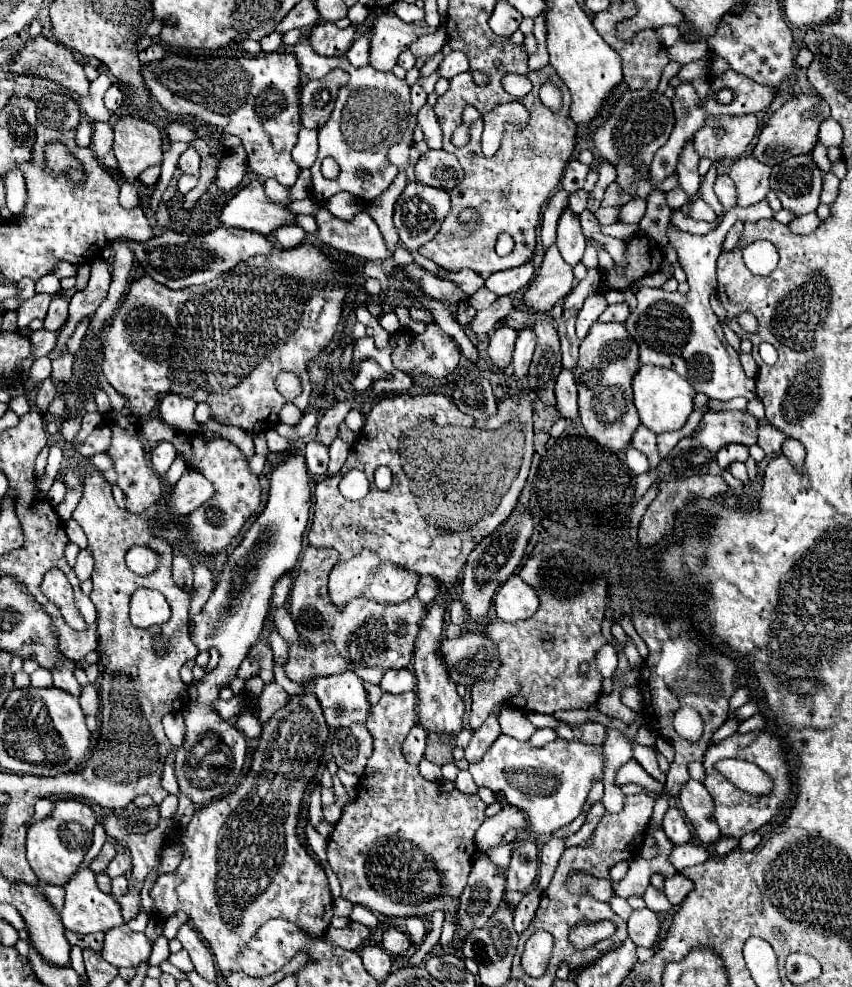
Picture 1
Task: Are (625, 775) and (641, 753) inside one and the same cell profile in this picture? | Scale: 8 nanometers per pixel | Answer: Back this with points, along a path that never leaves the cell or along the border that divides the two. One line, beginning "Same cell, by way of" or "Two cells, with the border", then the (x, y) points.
Two cells, with the border (633, 758), (636, 759), (645, 768), (645, 771), (647, 771), (649, 775), (652, 775), (655, 779), (657, 779), (657, 781), (660, 781), (664, 784)

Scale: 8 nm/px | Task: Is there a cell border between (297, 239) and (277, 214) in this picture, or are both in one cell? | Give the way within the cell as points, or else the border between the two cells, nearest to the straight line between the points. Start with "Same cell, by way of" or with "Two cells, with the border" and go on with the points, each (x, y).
Two cells, with the border (272, 237), (272, 232), (275, 229), (278, 229), (280, 226), (286, 224), (295, 224)

